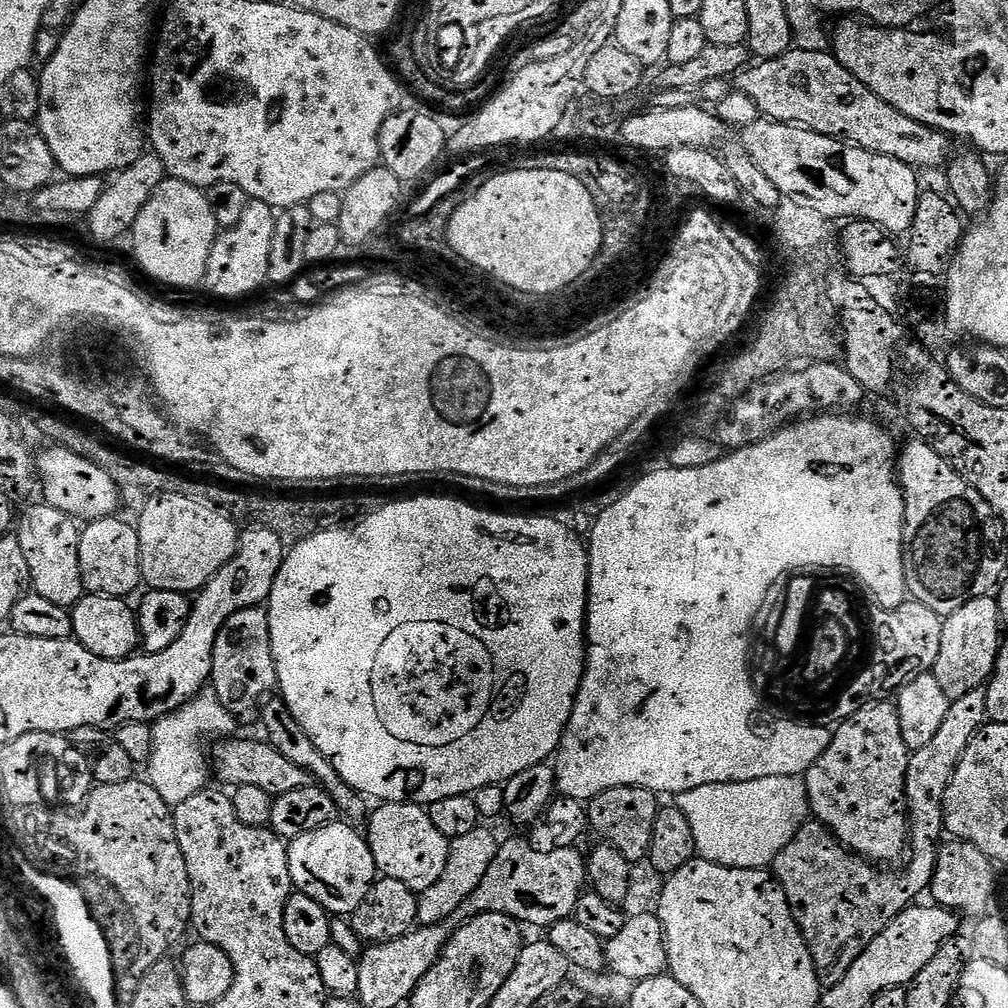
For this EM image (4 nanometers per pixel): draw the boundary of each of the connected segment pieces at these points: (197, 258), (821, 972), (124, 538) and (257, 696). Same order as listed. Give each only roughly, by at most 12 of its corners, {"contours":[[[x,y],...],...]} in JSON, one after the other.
{"contours":[[[165,178],[132,252],[168,288],[204,283],[218,229],[201,189]],[[967,692],[908,761],[901,876],[806,822],[774,879],[830,989],[925,895],[945,831],[928,754],[964,752],[987,719]],[[89,523],[78,550],[85,589],[121,598],[141,587],[135,527]],[[268,613],[231,616],[211,685],[237,721],[277,687]]]}

